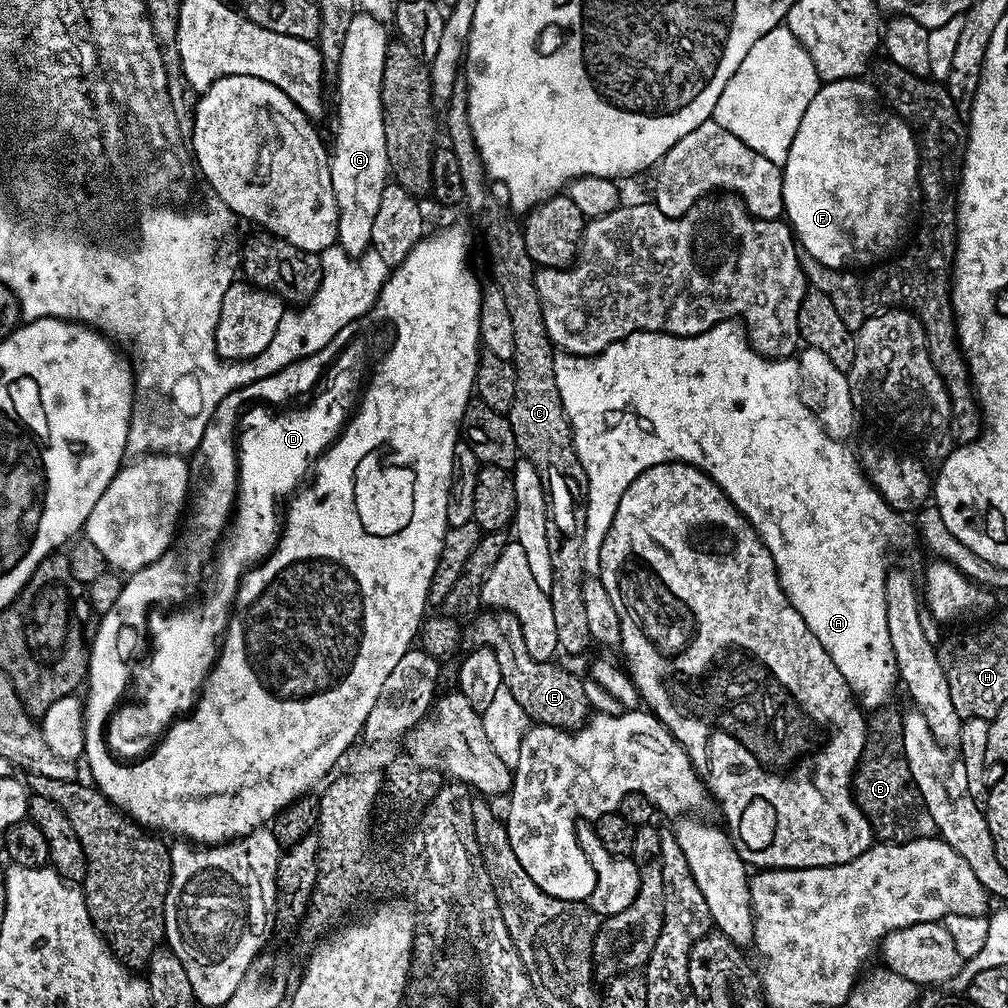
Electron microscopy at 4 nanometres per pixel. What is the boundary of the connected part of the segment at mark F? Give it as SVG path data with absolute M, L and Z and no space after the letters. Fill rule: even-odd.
M856 78L850 80L830 80L817 87L814 98L806 106L802 120L798 122L798 134L794 134L794 142L790 142L788 157L782 165L784 185L784 216L790 225L799 247L810 250L818 262L827 268L841 270L864 270L869 266L879 265L887 261L901 247L900 239L908 228L908 219L913 219L914 205L918 200L918 181L920 178L920 145L916 142L916 134L901 116L896 115L891 108L882 106L878 92L867 79L860 78L860 130L856 130Z

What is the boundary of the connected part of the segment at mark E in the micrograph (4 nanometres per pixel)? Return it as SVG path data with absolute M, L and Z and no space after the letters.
M500 612L497 617L497 620L487 620L484 614L477 615L472 632L476 635L475 643L491 648L498 658L500 669L504 671L503 687L522 706L529 721L565 730L581 727L590 716L588 696L584 693L582 682L584 680L560 668L556 662L541 662L530 658L518 621L509 612Z

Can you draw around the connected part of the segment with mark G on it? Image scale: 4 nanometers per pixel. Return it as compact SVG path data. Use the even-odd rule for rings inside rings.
M358 14L346 30L346 42L342 42L342 54L336 61L338 67L338 126L335 144L329 157L331 166L331 185L338 204L337 243L351 256L360 256L372 243L374 217L378 214L382 190L390 180L389 156L386 154L385 120L382 118L381 84L382 66L386 62L386 50L390 43L389 29L379 24L373 16Z

